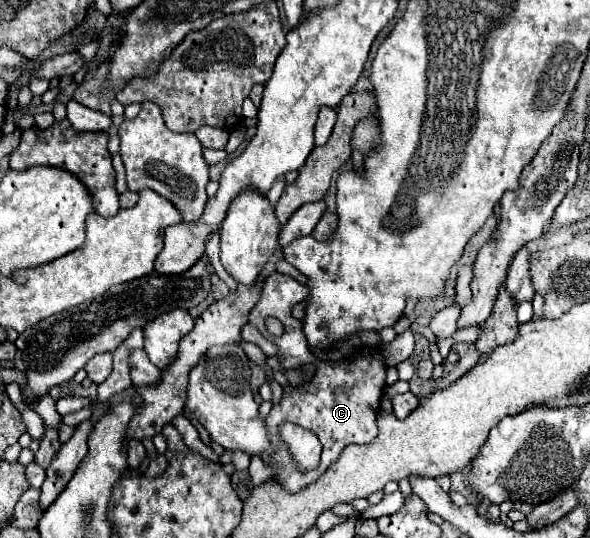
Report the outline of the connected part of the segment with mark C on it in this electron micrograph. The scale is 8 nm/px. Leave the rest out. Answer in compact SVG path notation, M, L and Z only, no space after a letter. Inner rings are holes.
M377 348L363 350L363 354L343 360L343 362L321 362L317 364L317 374L307 386L285 390L283 400L271 408L265 424L269 432L269 440L273 444L273 454L261 456L263 462L275 468L273 480L289 493L297 493L302 488L315 482L329 464L341 454L341 450L349 444L363 444L371 442L377 436L377 414L379 414L379 400L385 388L387 370L383 366L381 354ZM293 422L317 434L321 442L321 464L311 472L297 472L285 444L279 438L279 424Z

